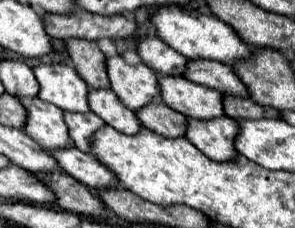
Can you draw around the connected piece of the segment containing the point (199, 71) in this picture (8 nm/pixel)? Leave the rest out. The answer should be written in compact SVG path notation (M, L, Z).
M196 60L188 62L188 68L184 76L196 84L202 84L206 88L212 88L224 96L238 96L238 98L248 98L248 88L240 82L236 72L220 62L210 62L210 60Z

